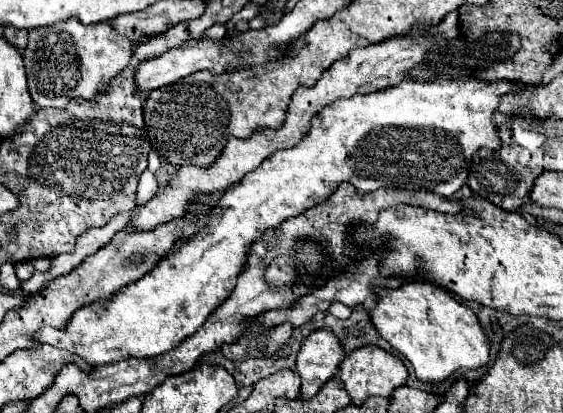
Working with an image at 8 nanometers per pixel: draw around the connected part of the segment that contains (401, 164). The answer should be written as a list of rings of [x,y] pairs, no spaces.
[[[439,79],[431,83],[403,81],[385,91],[353,95],[323,107],[311,119],[311,127],[305,137],[295,147],[285,149],[283,161],[281,151],[273,153],[255,171],[245,175],[237,185],[223,193],[203,231],[183,243],[175,253],[169,253],[139,281],[121,287],[121,291],[117,291],[117,295],[113,295],[105,307],[81,307],[73,313],[69,327],[43,327],[41,331],[33,333],[33,341],[39,345],[49,343],[53,347],[75,353],[93,367],[125,361],[129,357],[155,357],[169,351],[171,347],[177,347],[177,343],[193,335],[193,331],[205,323],[213,309],[231,295],[251,245],[261,239],[265,229],[279,227],[281,221],[323,203],[333,195],[339,183],[351,183],[361,195],[373,193],[381,187],[429,191],[443,197],[451,197],[455,191],[459,191],[467,183],[471,157],[481,148],[495,150],[501,147],[493,113],[499,107],[499,99],[507,93],[519,93],[519,87],[511,81],[485,83],[481,79]]]

